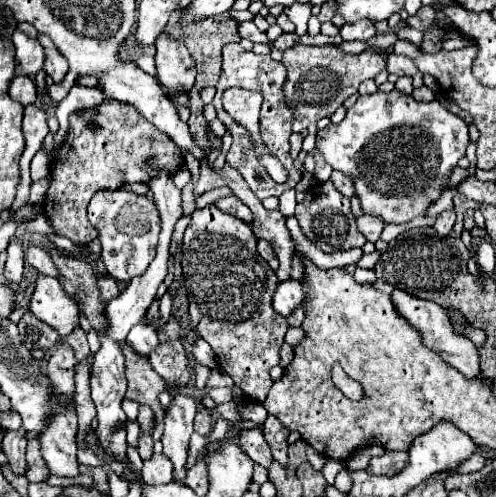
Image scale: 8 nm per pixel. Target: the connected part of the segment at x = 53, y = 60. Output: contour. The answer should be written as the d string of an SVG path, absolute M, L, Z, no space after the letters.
M39 35L39 43L45 47L45 55L47 55L43 69L53 77L55 83L61 83L67 75L67 59L59 55L59 51L51 43L51 39L47 39L47 35Z

